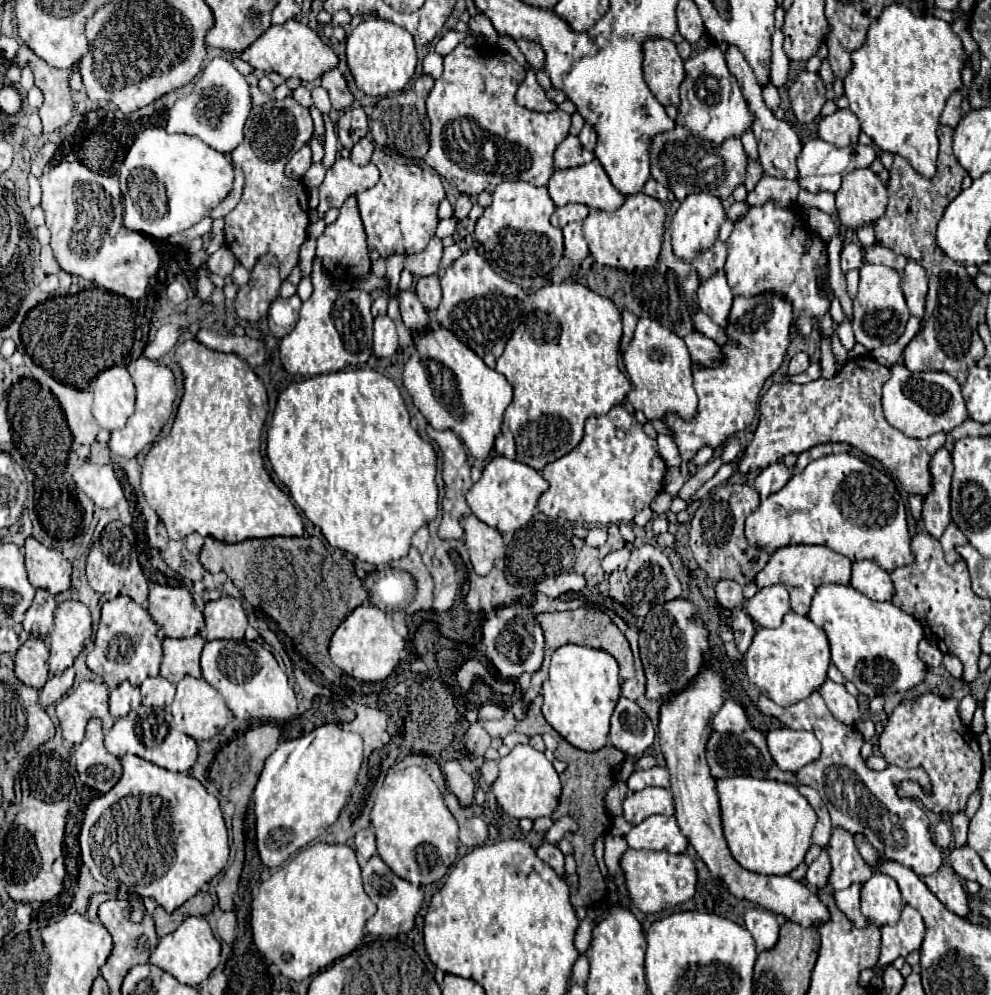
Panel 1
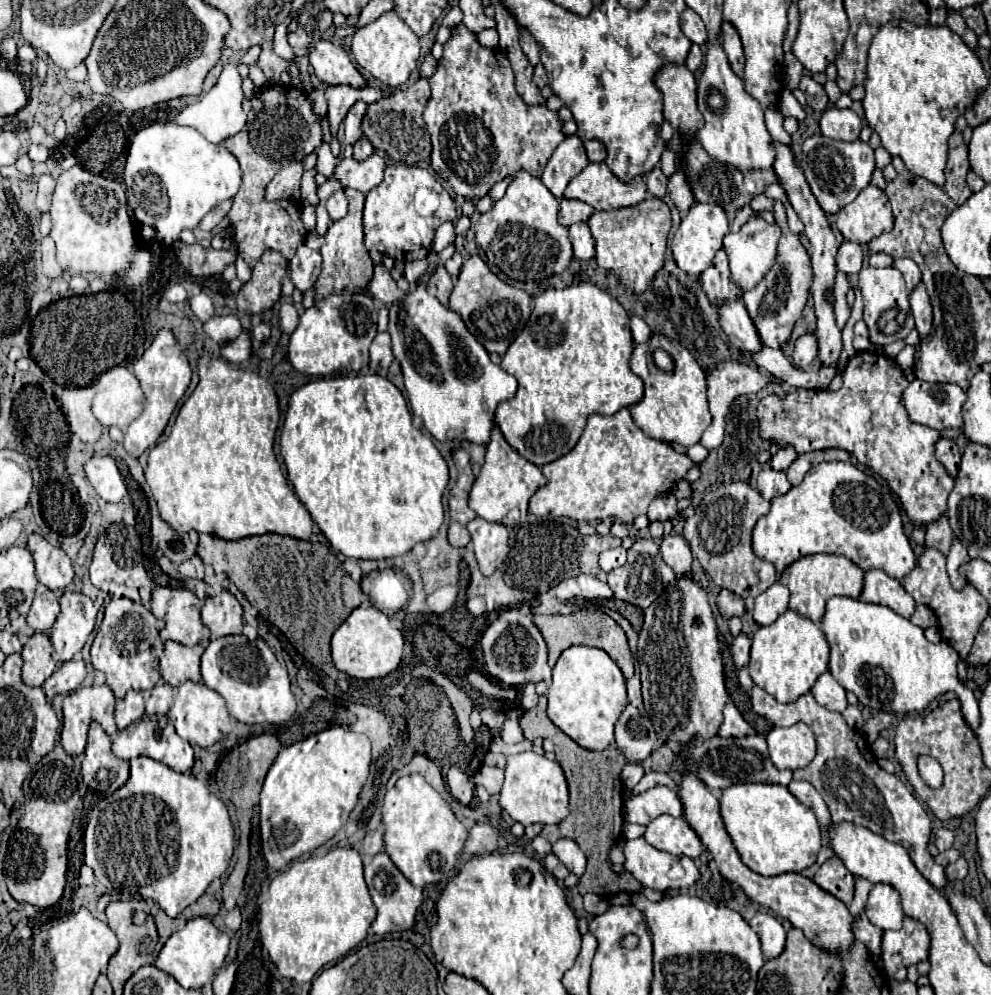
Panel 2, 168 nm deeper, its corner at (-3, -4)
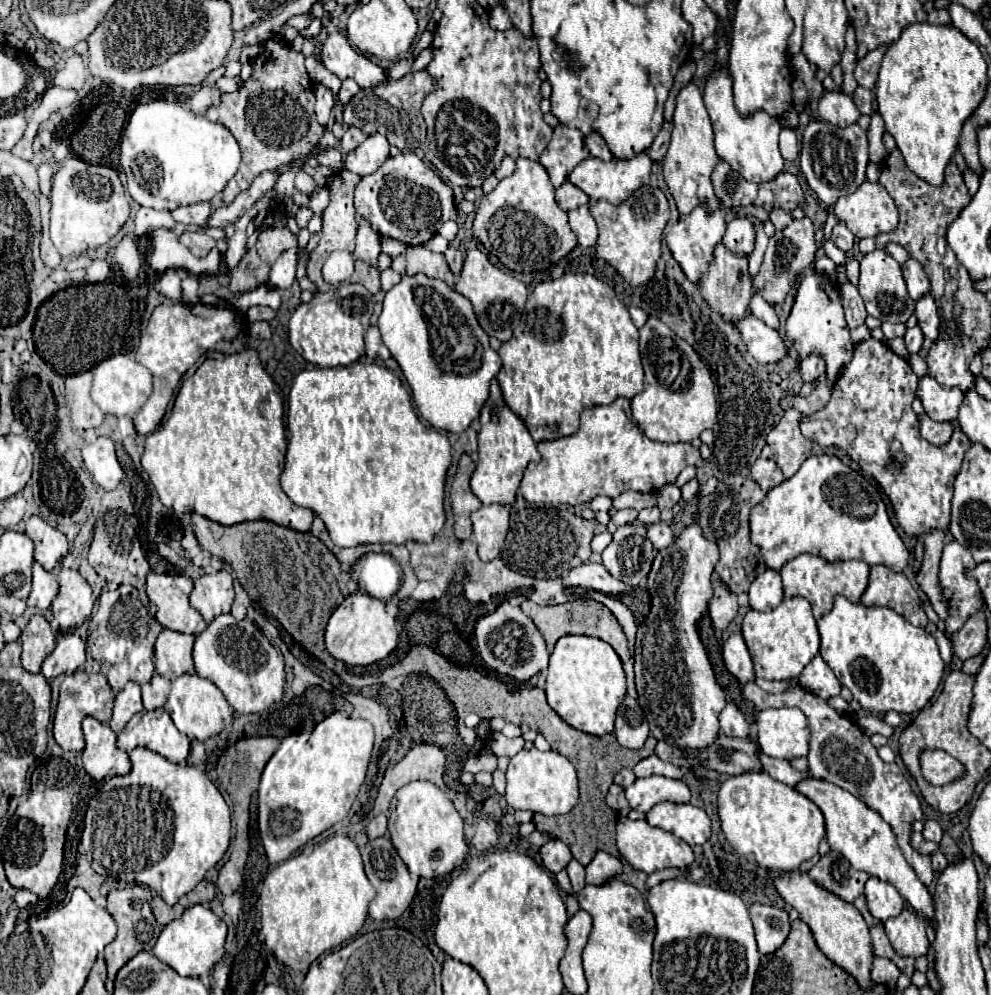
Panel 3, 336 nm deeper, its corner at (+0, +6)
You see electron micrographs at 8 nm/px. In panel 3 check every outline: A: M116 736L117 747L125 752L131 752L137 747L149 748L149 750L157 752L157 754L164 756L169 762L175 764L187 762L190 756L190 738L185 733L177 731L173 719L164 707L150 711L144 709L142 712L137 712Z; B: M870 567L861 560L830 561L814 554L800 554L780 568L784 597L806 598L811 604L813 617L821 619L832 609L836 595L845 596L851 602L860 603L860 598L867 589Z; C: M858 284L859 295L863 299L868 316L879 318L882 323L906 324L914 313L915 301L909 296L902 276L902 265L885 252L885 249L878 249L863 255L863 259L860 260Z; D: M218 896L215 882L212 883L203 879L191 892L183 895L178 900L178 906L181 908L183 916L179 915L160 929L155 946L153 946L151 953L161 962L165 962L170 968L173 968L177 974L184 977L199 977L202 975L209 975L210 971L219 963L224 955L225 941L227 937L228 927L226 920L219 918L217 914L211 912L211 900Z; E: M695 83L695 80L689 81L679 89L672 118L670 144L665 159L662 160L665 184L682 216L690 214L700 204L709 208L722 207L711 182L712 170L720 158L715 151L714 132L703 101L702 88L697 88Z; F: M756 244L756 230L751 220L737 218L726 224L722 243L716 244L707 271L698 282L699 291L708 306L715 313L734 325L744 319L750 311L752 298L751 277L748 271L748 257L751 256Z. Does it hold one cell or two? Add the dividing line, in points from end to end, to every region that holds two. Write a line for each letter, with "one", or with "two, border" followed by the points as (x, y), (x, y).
A: one
B: one
C: one
D: two, border (210, 906), (197, 903), (181, 910)
E: one
F: two, border (721, 243), (737, 255), (747, 257)

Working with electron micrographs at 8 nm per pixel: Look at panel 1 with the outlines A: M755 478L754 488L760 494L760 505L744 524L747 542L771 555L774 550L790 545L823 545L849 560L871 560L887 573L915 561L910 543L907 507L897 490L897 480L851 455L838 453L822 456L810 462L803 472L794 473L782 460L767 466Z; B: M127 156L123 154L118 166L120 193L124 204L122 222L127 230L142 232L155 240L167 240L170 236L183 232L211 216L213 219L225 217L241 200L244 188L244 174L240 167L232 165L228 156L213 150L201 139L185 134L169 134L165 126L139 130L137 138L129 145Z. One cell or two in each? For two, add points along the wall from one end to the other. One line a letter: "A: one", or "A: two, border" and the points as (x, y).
A: two, border (793, 472), (777, 491), (761, 500)
B: two, border (232, 165), (234, 170), (232, 187), (227, 195), (211, 211), (210, 215)

